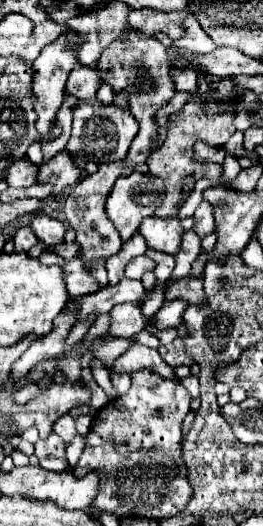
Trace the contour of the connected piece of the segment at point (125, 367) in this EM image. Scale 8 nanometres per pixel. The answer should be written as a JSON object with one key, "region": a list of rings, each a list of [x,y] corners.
{"region":[[[134,343],[134,347],[130,347],[130,351],[126,351],[126,355],[118,359],[118,363],[114,363],[114,373],[130,373],[136,369],[146,369],[146,367],[148,369],[152,367],[156,373],[160,373],[166,379],[176,379],[174,369],[160,357],[160,353],[140,343]]]}

